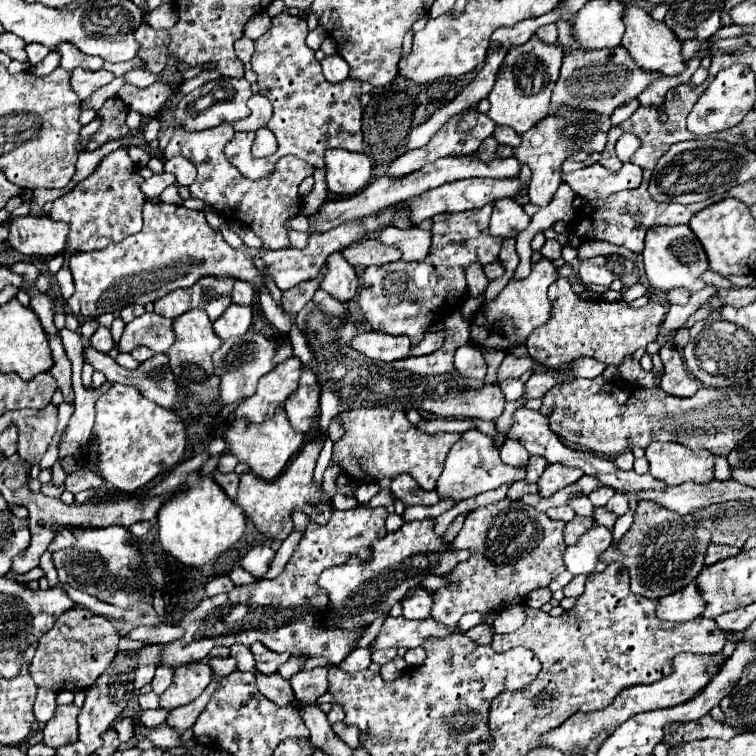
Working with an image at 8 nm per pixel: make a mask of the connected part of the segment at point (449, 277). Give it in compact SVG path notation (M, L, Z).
M492 205L462 213L438 213L432 217L432 247L422 261L396 261L368 267L362 273L358 305L370 327L388 335L408 335L412 347L416 347L430 325L444 321L462 307L468 291L466 267L470 263L492 263L500 253L502 237L492 237L488 233L490 215Z

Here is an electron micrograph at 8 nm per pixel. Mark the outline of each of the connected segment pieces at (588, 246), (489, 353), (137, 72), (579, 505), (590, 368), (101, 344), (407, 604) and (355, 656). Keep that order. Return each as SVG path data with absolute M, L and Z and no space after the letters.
M589 241L583 242L578 247L578 257L580 259L588 259L597 255L611 255L616 254L638 263L638 257L636 253L626 249L626 247L617 246L603 241Z
M494 349L482 351L482 353L487 364L487 373L484 380L488 384L496 384L497 369L504 360L506 353L504 351L497 351Z
M136 68L126 75L126 81L132 83L132 85L136 85L136 87L148 87L148 85L152 85L154 81L158 81L158 75L148 73L145 69Z
M572 497L570 507L576 511L580 517L592 517L594 515L594 505L590 505L588 497Z
M578 361L578 365L566 367L566 371L572 371L574 377L586 377L586 379L594 379L604 371L604 365L598 365L598 361Z
M100 325L100 327L96 329L96 333L92 335L90 343L94 345L94 349L108 353L108 351L112 349L112 345L114 345L114 341L112 341L112 335L110 335L110 329L108 329L108 327L102 327L102 325Z
M418 589L412 597L402 601L406 619L428 619L432 617L432 595L424 589Z
M354 649L354 653L350 653L350 657L346 657L346 661L342 661L342 669L346 671L360 671L360 669L368 669L370 667L370 649Z

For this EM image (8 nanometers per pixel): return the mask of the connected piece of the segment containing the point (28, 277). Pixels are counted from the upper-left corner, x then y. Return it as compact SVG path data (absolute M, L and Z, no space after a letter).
M16 261L16 263L8 265L8 269L14 271L14 273L18 273L18 275L22 275L22 279L24 279L26 283L30 283L30 285L34 285L34 281L36 281L36 277L38 277L36 265L26 263L26 261Z

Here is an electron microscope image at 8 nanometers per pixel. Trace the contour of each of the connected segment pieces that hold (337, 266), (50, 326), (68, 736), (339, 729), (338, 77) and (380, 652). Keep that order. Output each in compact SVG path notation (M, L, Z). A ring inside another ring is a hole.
M332 253L326 259L324 267L326 271L322 275L320 289L324 289L328 295L332 295L342 303L350 301L358 289L358 277L354 267L340 253Z
M32 293L32 311L36 311L36 315L40 317L40 321L42 321L42 327L48 331L48 333L56 333L56 327L54 327L54 323L52 323L52 309L50 309L50 301L48 301L48 297L44 295L44 293Z
M76 705L58 707L54 717L42 729L44 743L48 747L52 747L52 749L74 743L78 739L78 723L76 723L78 713L80 713L80 709Z
M343 722L332 725L333 731L352 749L356 749L360 744L360 732L357 727L347 727Z
M330 55L330 57L326 57L322 61L322 73L324 73L326 81L340 83L340 81L348 79L350 67L348 67L348 63L340 55Z
M376 649L372 651L372 661L378 665L384 665L396 657L396 649Z

